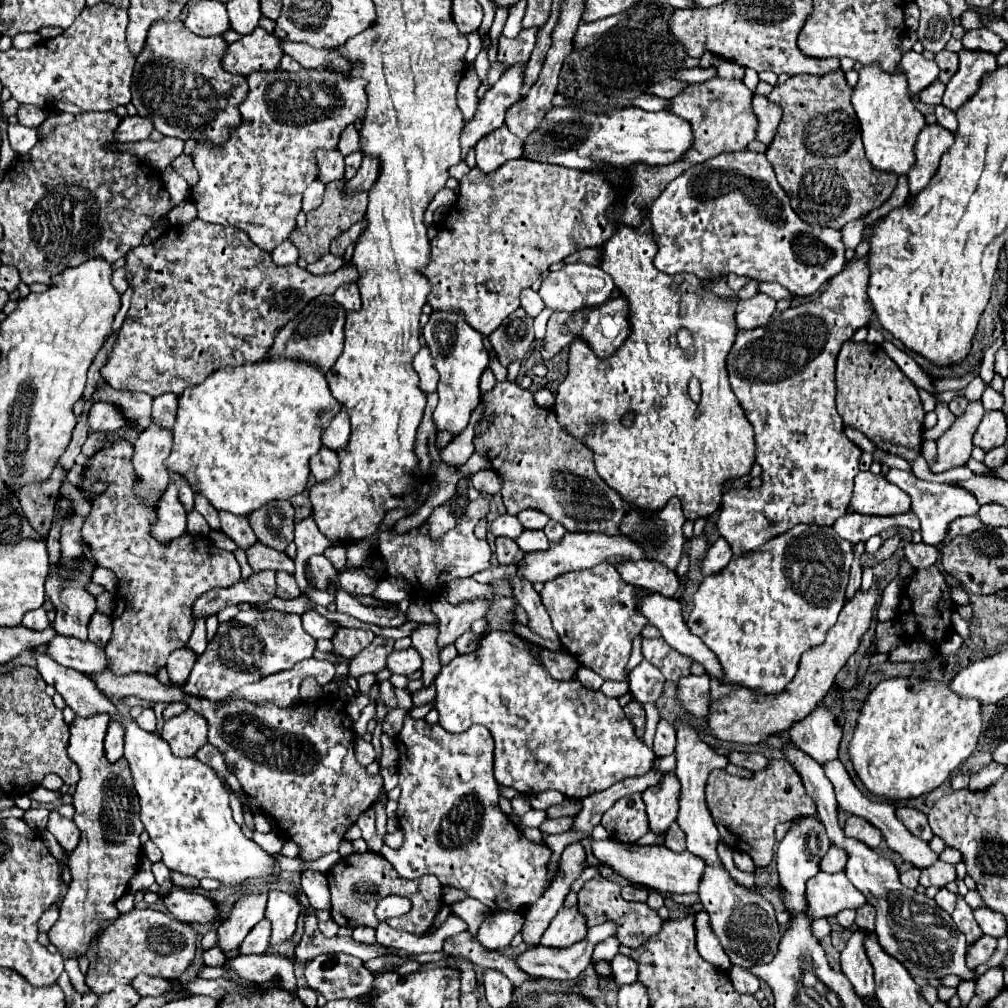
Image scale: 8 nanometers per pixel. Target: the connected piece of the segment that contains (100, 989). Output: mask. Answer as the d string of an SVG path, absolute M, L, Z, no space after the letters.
M135 908L133 912L121 914L119 920L115 920L99 940L95 940L95 952L87 956L89 970L85 984L91 992L103 994L117 984L131 984L137 974L175 980L193 962L195 942L197 932L189 924L153 908Z

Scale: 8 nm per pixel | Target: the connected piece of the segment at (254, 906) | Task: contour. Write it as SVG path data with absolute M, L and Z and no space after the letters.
M247 892L239 896L231 910L231 916L217 928L219 948L223 952L241 946L249 930L265 918L265 904L267 904L265 892Z

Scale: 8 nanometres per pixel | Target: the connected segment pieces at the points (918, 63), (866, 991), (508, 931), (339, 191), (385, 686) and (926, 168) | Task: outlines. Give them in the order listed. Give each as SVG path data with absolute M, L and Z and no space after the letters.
M913 50L905 52L901 60L901 68L907 74L911 94L919 94L923 88L933 84L939 76L939 66L935 64L935 60L925 60L923 54L917 54Z
M855 930L851 940L847 942L847 948L841 952L841 968L859 998L873 998L875 982L871 964L867 960L867 954L863 952L863 930Z
M513 912L489 914L477 932L477 940L485 950L491 952L507 948L521 926L523 926L523 916L515 916Z
M335 180L329 182L325 188L323 204L307 214L307 224L303 228L295 228L289 234L289 240L297 246L299 256L305 258L307 262L317 262L325 254L329 254L329 244L335 240L341 232L351 228L355 222L359 222L365 216L367 210L367 192L345 192L345 180Z
M389 680L381 682L381 684L379 684L379 690L381 690L381 700L383 700L383 704L385 704L389 710L393 710L393 708L395 708L395 694L393 694L393 686L389 684Z
M937 124L923 128L913 148L915 164L907 174L909 198L915 198L917 192L929 184L929 180L933 178L933 172L939 168L941 156L947 152L947 148L951 148L951 144L953 144L953 134L949 130Z

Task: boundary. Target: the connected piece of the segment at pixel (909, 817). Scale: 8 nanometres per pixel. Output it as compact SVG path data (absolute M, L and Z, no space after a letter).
M897 806L895 808L895 816L907 826L907 830L919 838L923 838L925 842L929 842L935 834L931 832L929 824L927 824L927 816L915 808L909 806Z

